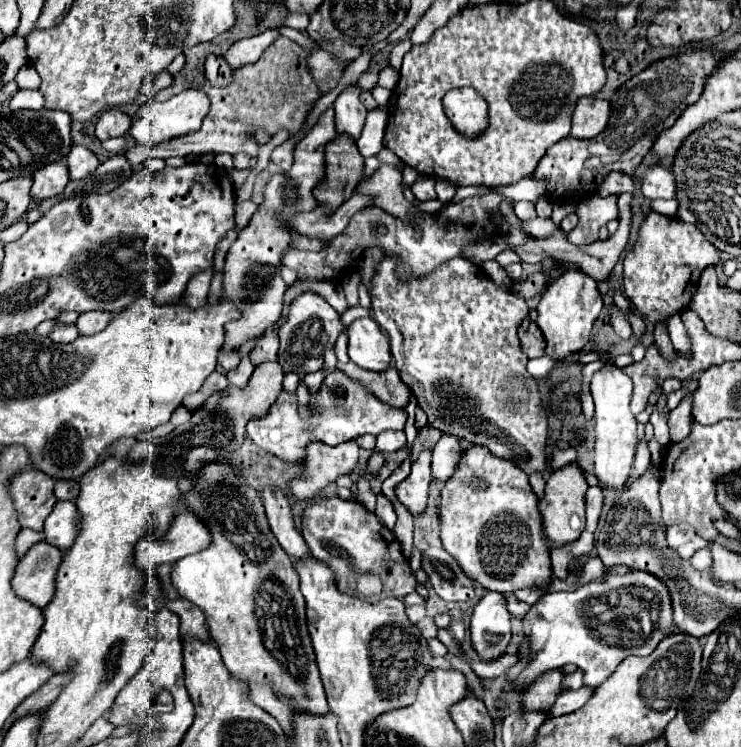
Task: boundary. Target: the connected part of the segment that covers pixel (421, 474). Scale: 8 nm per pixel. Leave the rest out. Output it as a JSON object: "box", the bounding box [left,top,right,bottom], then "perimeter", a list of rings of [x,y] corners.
{"box":[396,449,432,517],"perimeter":[[[432,449],[420,451],[418,459],[412,463],[410,475],[396,485],[396,497],[398,501],[414,515],[420,517],[428,503],[428,491],[430,491],[430,459]]]}

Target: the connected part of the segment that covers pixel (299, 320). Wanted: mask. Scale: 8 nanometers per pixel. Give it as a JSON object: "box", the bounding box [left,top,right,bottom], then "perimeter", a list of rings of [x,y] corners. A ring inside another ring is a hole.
{"box":[278,291,342,377],"perimeter":[[[312,291],[300,293],[288,309],[288,319],[280,327],[280,349],[278,349],[278,363],[282,365],[284,373],[298,373],[304,377],[306,373],[314,373],[322,367],[322,355],[326,349],[334,349],[336,337],[342,329],[340,315],[332,309],[328,301]]]}

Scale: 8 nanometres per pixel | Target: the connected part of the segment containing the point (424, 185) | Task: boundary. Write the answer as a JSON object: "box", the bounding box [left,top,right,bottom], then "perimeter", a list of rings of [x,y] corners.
{"box":[412,175,436,199],"perimeter":[[[418,175],[416,183],[412,185],[412,193],[414,195],[426,195],[426,199],[436,199],[434,179],[432,177],[424,177],[424,175]]]}

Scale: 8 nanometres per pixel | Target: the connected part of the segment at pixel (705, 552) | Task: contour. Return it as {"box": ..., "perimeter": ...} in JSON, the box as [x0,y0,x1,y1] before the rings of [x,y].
{"box":[689,546,712,571],"perimeter":[[[708,546],[704,547],[701,550],[698,550],[692,557],[689,559],[692,567],[699,571],[708,570],[712,564],[712,556]]]}

